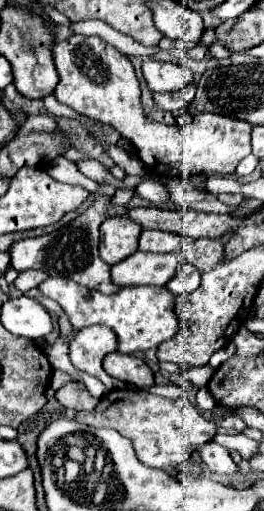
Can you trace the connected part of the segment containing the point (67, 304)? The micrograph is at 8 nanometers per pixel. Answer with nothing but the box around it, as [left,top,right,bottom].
[41,276,177,354]

